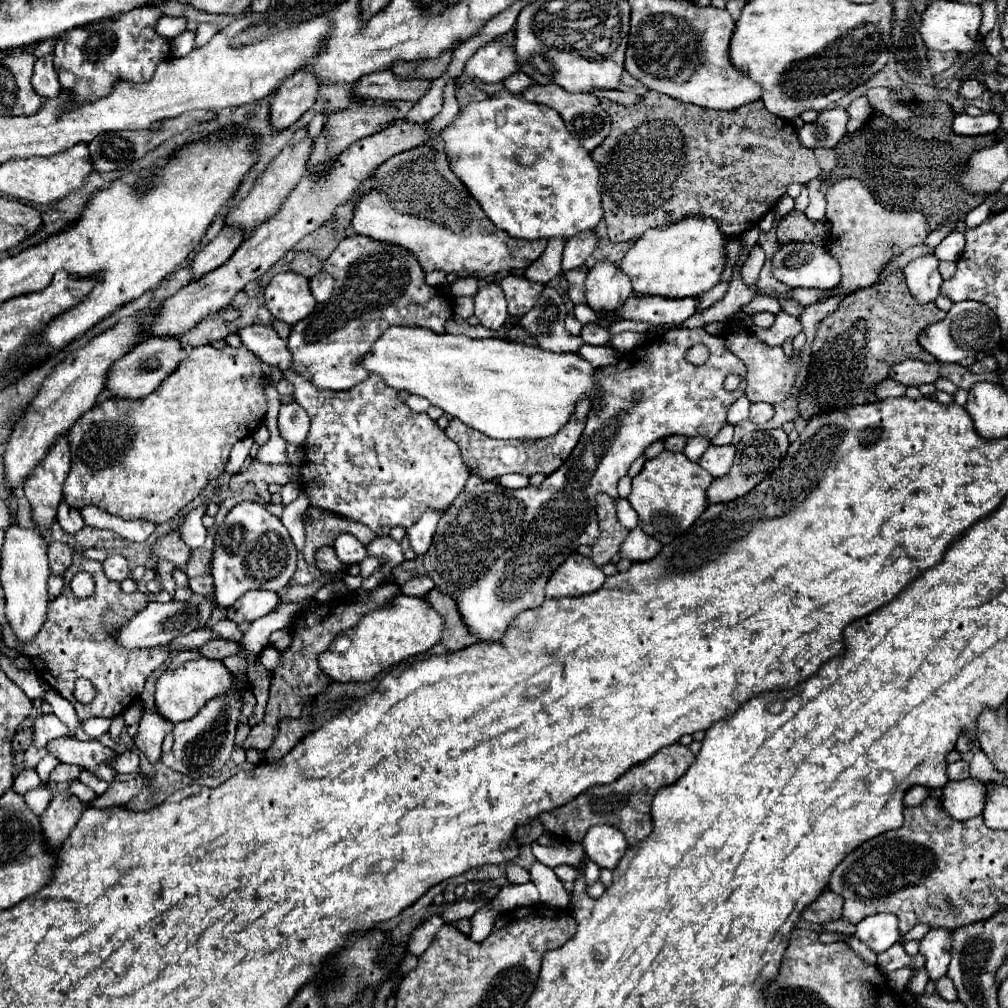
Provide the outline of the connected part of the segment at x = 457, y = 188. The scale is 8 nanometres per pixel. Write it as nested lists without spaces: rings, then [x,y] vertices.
[[[416,146],[412,150],[400,152],[392,158],[388,158],[382,166],[376,168],[376,188],[362,196],[354,208],[352,228],[356,234],[372,236],[374,240],[386,240],[396,242],[402,248],[408,248],[416,260],[420,260],[420,266],[426,272],[432,270],[444,270],[448,274],[458,276],[494,276],[498,272],[524,272],[532,262],[536,262],[544,250],[548,240],[518,240],[512,238],[496,228],[490,218],[484,214],[484,210],[478,206],[478,202],[468,194],[466,186],[452,174],[448,166],[448,156],[442,150],[436,150],[432,146]]]

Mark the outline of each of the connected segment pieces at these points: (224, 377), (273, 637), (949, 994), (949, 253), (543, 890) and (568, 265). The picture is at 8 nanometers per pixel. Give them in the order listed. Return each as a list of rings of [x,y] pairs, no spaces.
[[[200,346],[194,350],[194,356],[182,360],[180,368],[150,396],[138,400],[108,398],[94,406],[80,416],[68,432],[72,468],[64,482],[64,500],[78,510],[94,504],[124,520],[142,518],[154,524],[172,520],[224,472],[232,446],[238,440],[252,436],[252,432],[262,424],[266,414],[266,396],[260,378],[264,378],[262,360],[248,348],[226,346],[224,350],[216,350],[212,346]]]
[[[276,630],[276,632],[272,632],[270,634],[270,646],[274,646],[276,650],[284,650],[284,648],[288,648],[288,644],[292,642],[292,636],[290,636],[290,632],[288,630]]]
[[[944,975],[943,977],[935,981],[935,983],[936,991],[944,1000],[955,1001],[958,999],[953,982],[947,975]]]
[[[952,232],[948,238],[944,238],[934,254],[940,258],[940,261],[958,261],[964,249],[964,234],[962,232]]]
[[[534,862],[528,868],[532,882],[536,884],[538,892],[540,892],[540,902],[550,906],[550,908],[566,908],[568,900],[570,900],[570,892],[566,892],[566,888],[562,886],[562,882],[556,878],[556,874],[552,872],[552,868]]]
[[[596,230],[582,232],[566,242],[564,248],[564,258],[562,258],[562,268],[564,272],[574,270],[578,266],[585,264],[587,258],[593,253],[599,243]]]

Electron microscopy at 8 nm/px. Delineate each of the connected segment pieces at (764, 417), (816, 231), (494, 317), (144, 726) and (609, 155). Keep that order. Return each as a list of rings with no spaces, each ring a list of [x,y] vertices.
[[[756,402],[750,406],[750,422],[760,424],[760,422],[768,422],[774,414],[774,406],[766,404],[766,402]]]
[[[792,210],[788,216],[784,216],[778,222],[776,234],[778,234],[778,244],[788,244],[788,242],[812,242],[818,246],[824,246],[828,242],[828,222],[814,222],[808,220],[806,214]]]
[[[490,282],[478,290],[478,294],[474,296],[474,306],[474,316],[480,320],[482,326],[490,330],[498,330],[508,318],[506,298],[500,284],[496,282]]]
[[[144,712],[140,720],[138,734],[132,738],[138,750],[144,752],[150,764],[156,764],[160,760],[160,748],[164,742],[164,736],[172,730],[172,724],[168,720],[162,720],[158,712]]]
[[[648,90],[642,100],[634,106],[622,106],[618,102],[610,102],[610,100],[602,100],[602,108],[610,114],[612,118],[612,128],[610,128],[610,134],[606,136],[606,140],[594,148],[590,152],[592,160],[596,162],[598,170],[600,170],[600,194],[602,194],[602,208],[604,208],[604,220],[608,224],[608,238],[612,242],[628,242],[628,240],[638,240],[646,230],[650,228],[658,228],[658,226],[666,226],[666,224],[674,224],[674,222],[680,222],[684,216],[710,216],[714,220],[718,220],[722,232],[728,236],[728,238],[738,238],[746,232],[746,224],[748,226],[754,226],[760,222],[760,218],[770,212],[778,200],[786,194],[786,188],[794,182],[798,184],[806,184],[808,180],[816,178],[822,170],[818,166],[818,160],[814,156],[812,150],[804,148],[800,142],[798,142],[798,136],[796,136],[796,130],[792,126],[792,122],[786,122],[774,114],[770,114],[766,110],[766,106],[762,104],[762,100],[758,100],[756,104],[746,104],[744,108],[736,108],[732,112],[722,112],[722,110],[710,110],[710,108],[702,108],[702,106],[696,106],[696,104],[684,104],[680,100],[674,100],[666,94],[660,94],[660,92],[654,92],[654,90]]]

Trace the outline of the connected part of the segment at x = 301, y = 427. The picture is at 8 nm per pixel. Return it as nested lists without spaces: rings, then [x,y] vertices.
[[[288,402],[288,404],[280,406],[278,428],[280,428],[286,442],[298,446],[298,444],[304,444],[304,440],[308,436],[310,418],[298,402]]]

